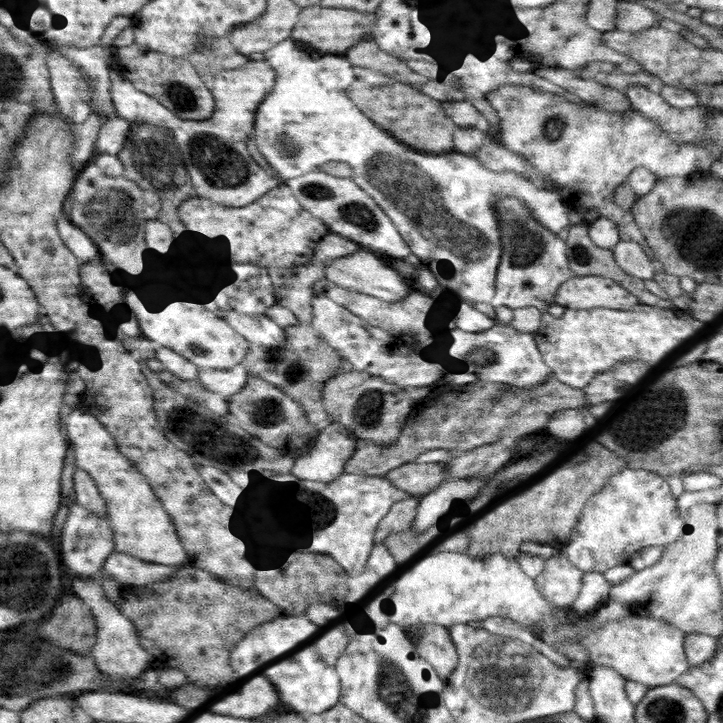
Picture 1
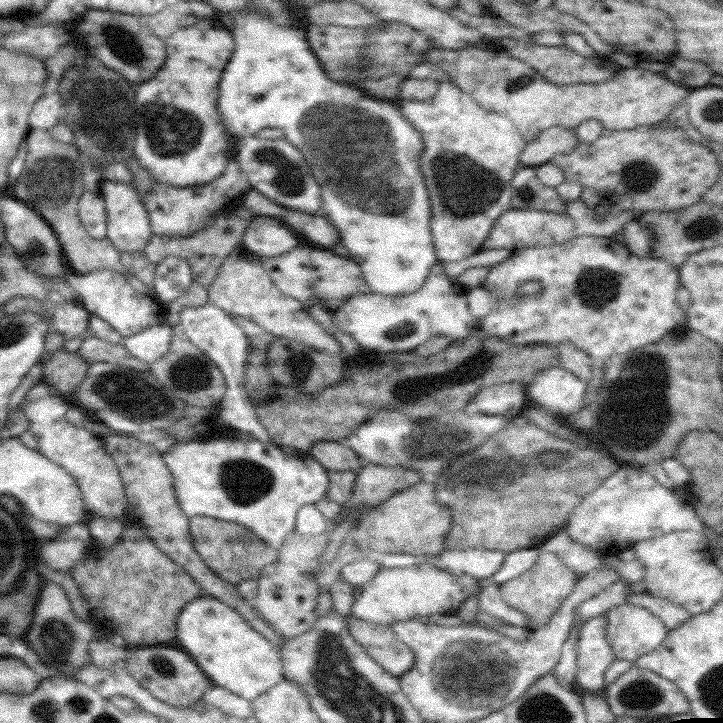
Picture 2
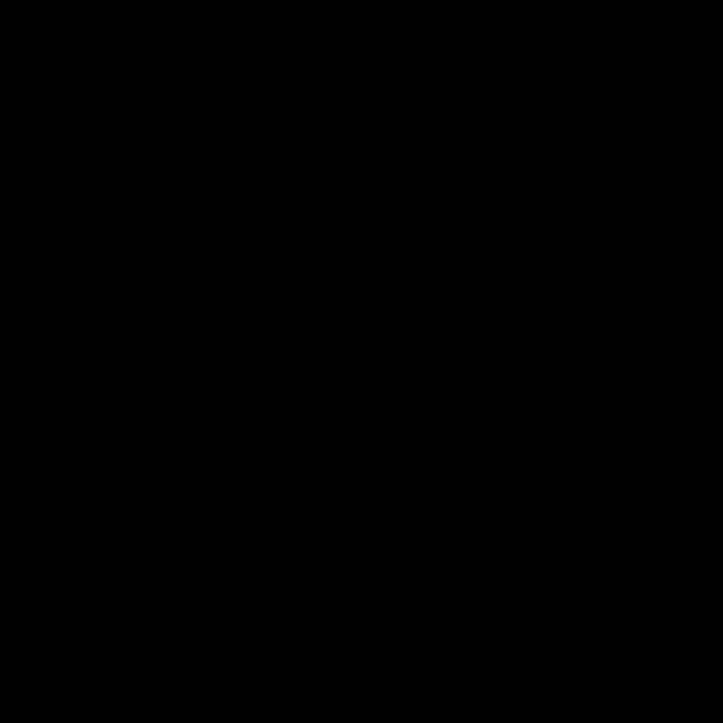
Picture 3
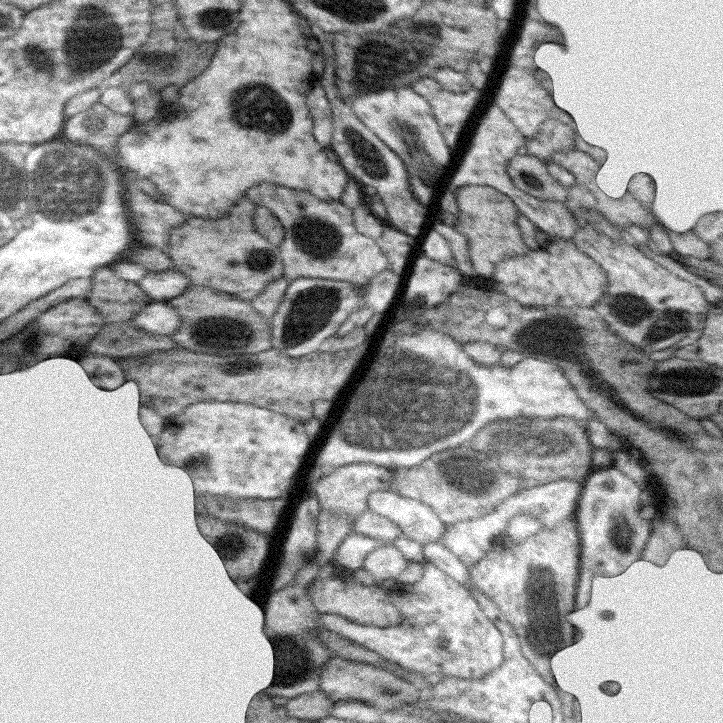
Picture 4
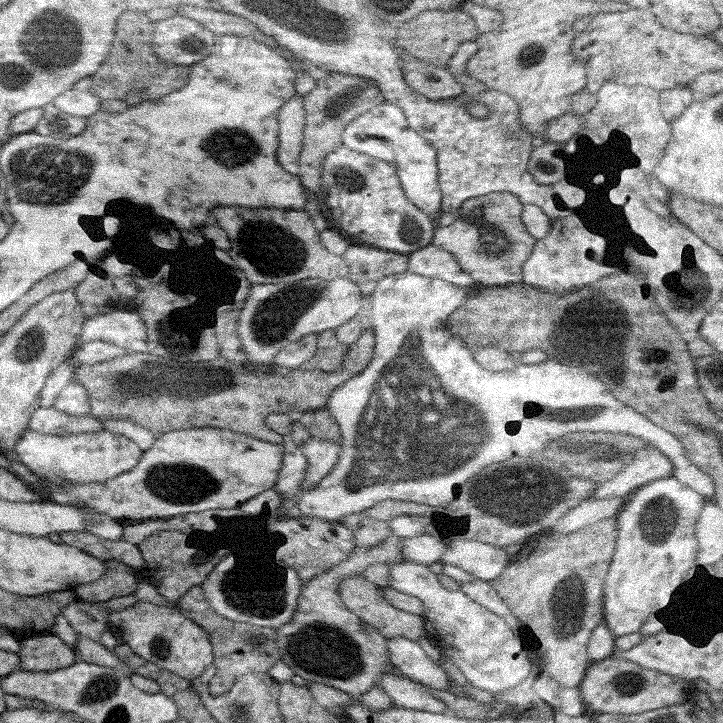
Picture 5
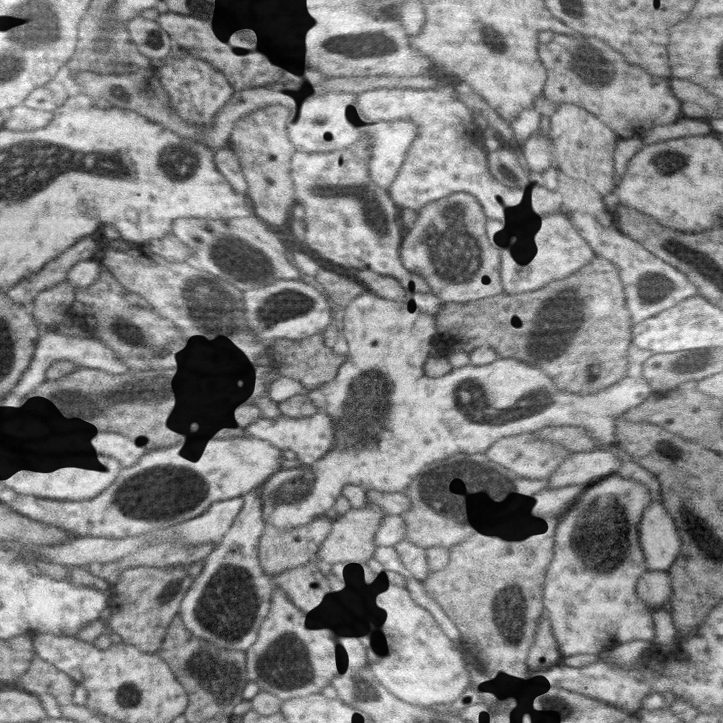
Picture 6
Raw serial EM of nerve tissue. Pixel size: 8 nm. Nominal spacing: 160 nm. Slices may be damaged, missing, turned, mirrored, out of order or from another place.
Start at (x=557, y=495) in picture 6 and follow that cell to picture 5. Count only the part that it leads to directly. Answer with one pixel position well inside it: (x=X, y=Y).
(x=588, y=513)

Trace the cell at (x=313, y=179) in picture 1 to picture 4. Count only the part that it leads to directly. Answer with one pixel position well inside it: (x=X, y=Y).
(x=367, y=157)

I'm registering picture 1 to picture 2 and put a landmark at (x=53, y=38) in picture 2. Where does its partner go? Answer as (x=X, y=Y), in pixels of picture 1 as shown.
(x=105, y=71)

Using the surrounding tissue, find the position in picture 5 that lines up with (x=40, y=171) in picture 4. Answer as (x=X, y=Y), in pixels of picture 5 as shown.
(x=17, y=176)

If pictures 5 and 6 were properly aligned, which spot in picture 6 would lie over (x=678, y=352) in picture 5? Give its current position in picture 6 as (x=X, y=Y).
(x=619, y=352)

